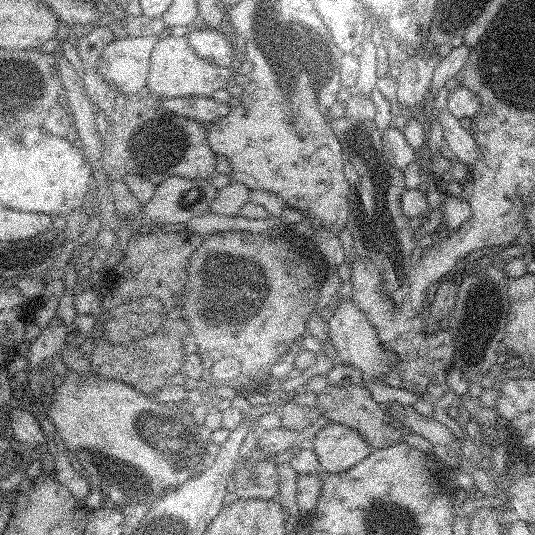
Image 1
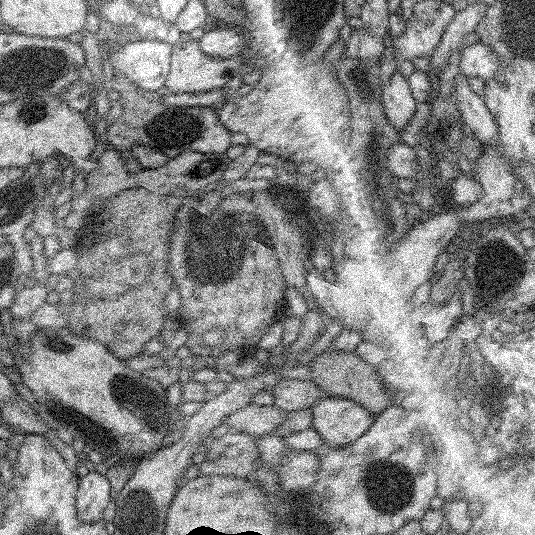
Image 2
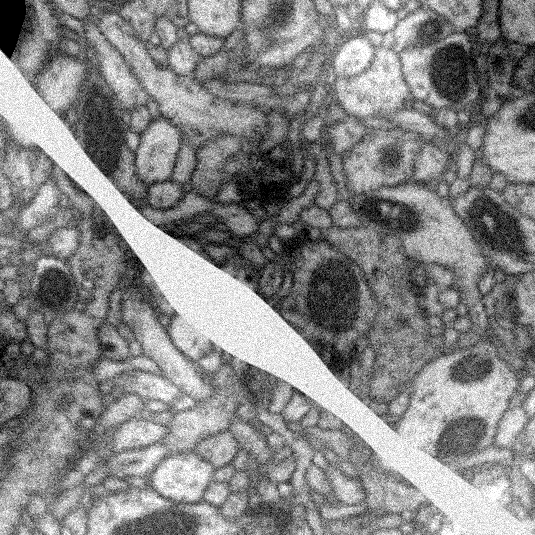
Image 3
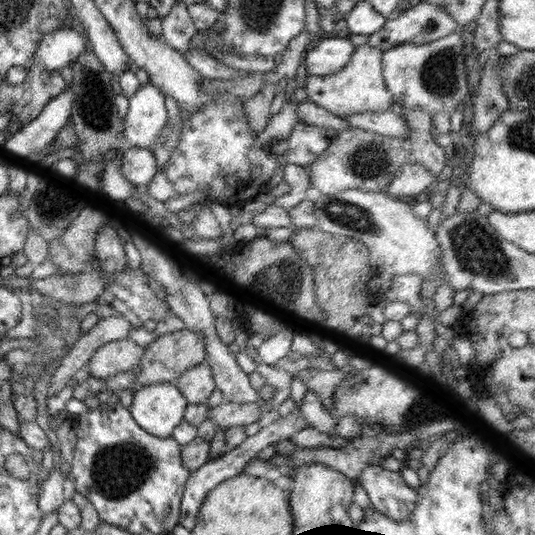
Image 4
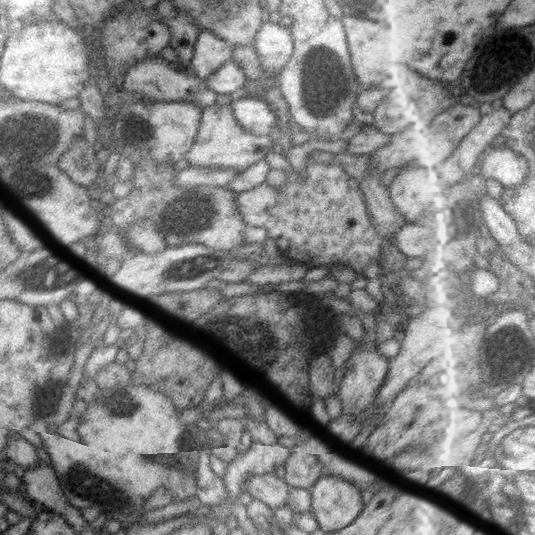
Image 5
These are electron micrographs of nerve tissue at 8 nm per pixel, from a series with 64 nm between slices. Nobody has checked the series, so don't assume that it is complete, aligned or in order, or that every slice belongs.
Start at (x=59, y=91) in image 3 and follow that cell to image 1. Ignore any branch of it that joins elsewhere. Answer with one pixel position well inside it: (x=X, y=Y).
(x=463, y=103)

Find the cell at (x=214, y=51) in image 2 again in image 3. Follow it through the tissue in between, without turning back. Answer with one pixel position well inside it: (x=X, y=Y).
(x=354, y=57)

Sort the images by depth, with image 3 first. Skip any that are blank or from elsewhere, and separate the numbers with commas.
3, 4, 5, 2, 1

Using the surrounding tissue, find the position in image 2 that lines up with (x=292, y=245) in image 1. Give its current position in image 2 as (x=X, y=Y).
(x=291, y=199)

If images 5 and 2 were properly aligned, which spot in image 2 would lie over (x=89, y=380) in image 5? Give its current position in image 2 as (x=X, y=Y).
(x=22, y=312)

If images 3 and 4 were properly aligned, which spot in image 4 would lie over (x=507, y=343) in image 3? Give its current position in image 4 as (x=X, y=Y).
(x=452, y=362)

